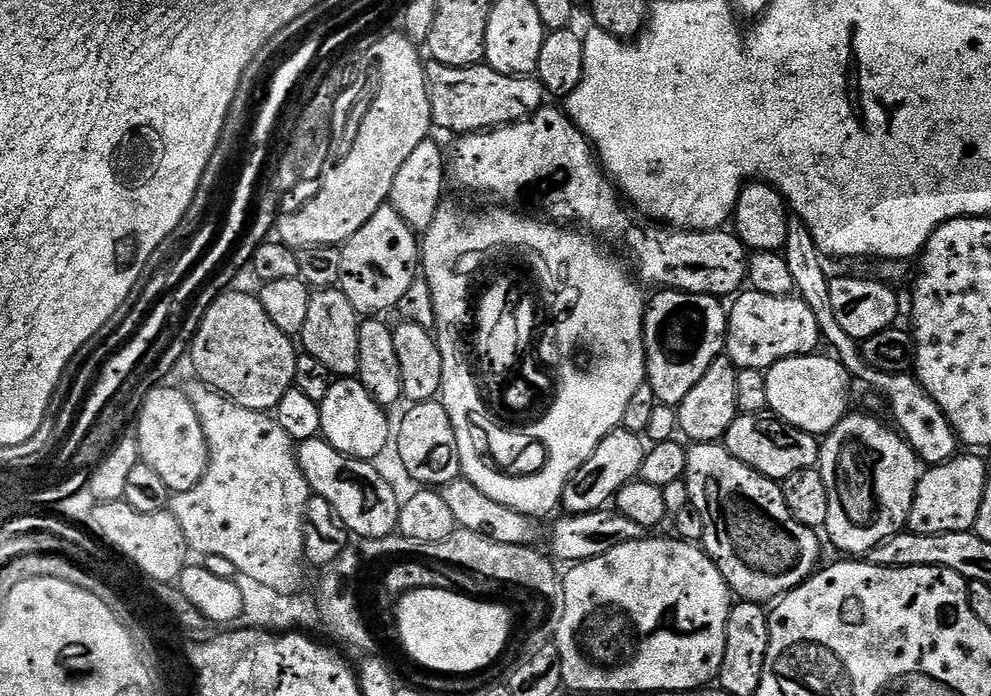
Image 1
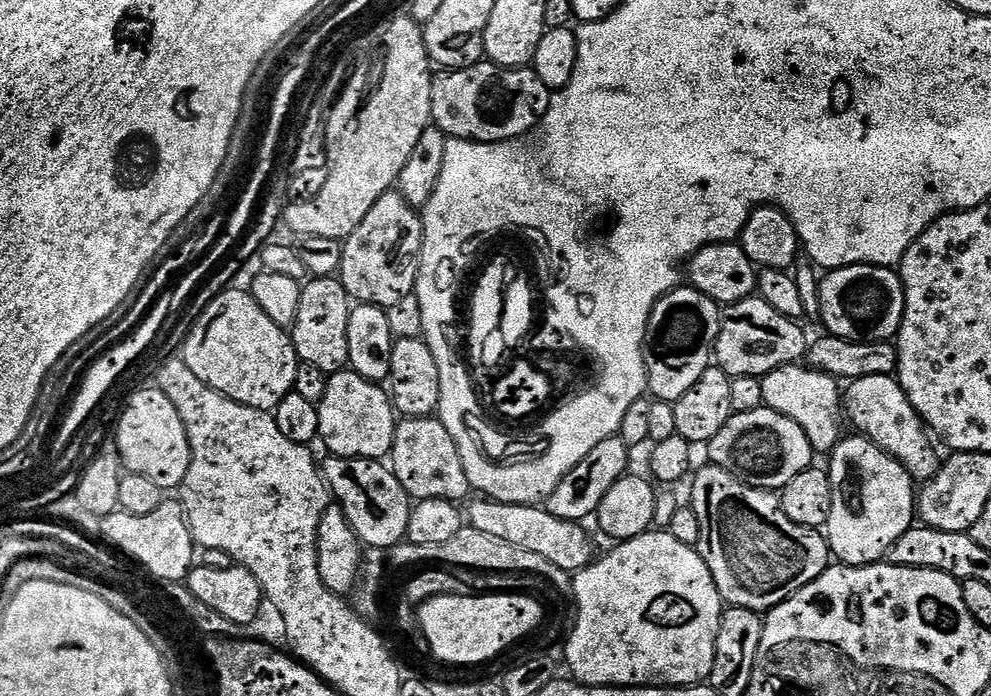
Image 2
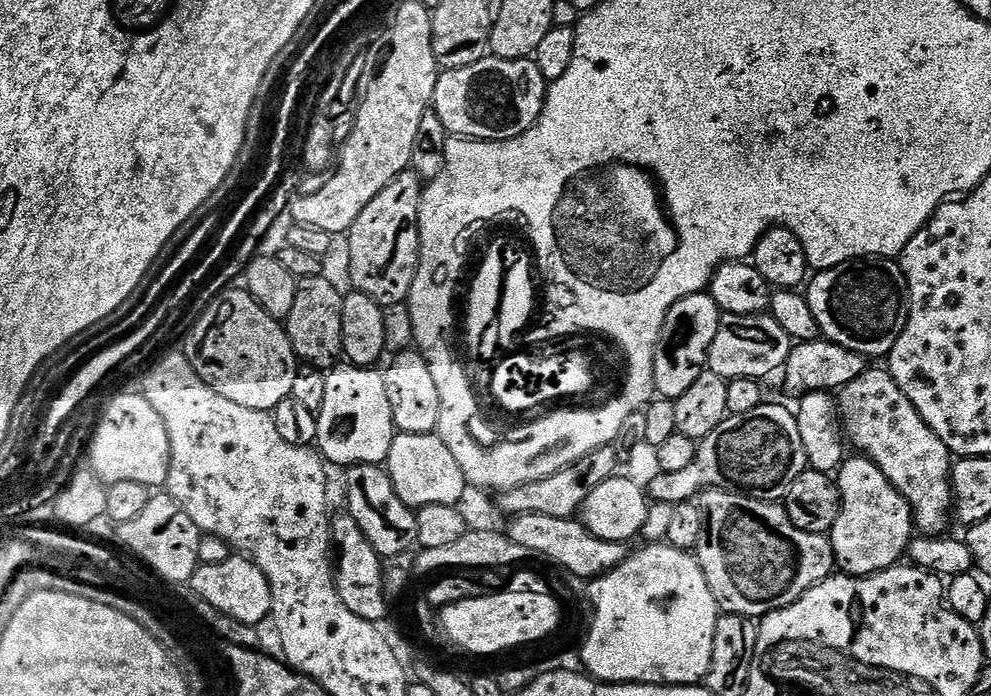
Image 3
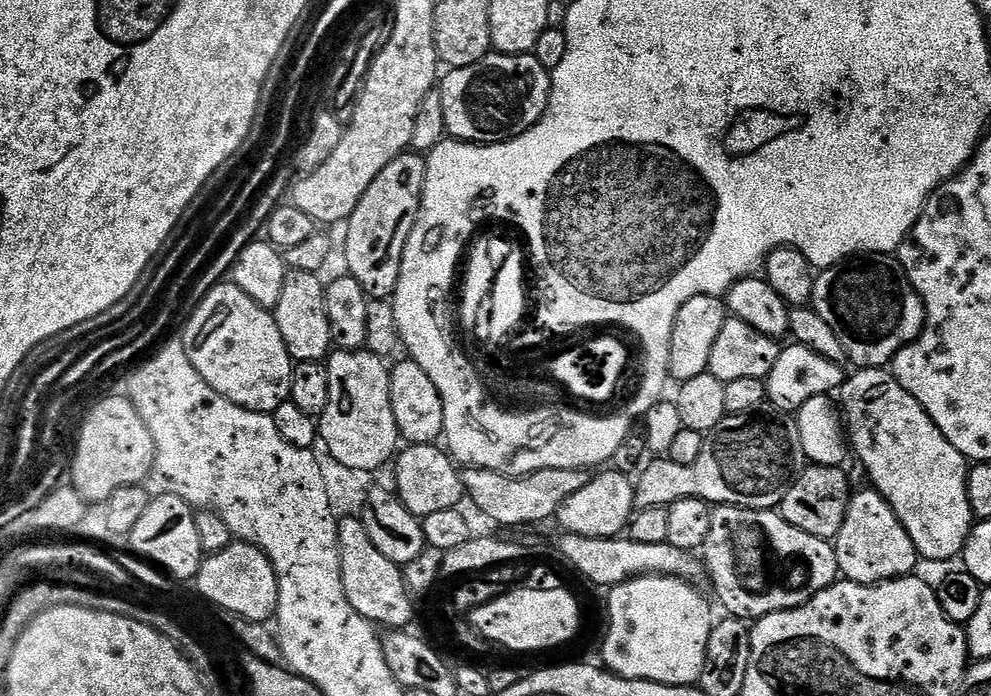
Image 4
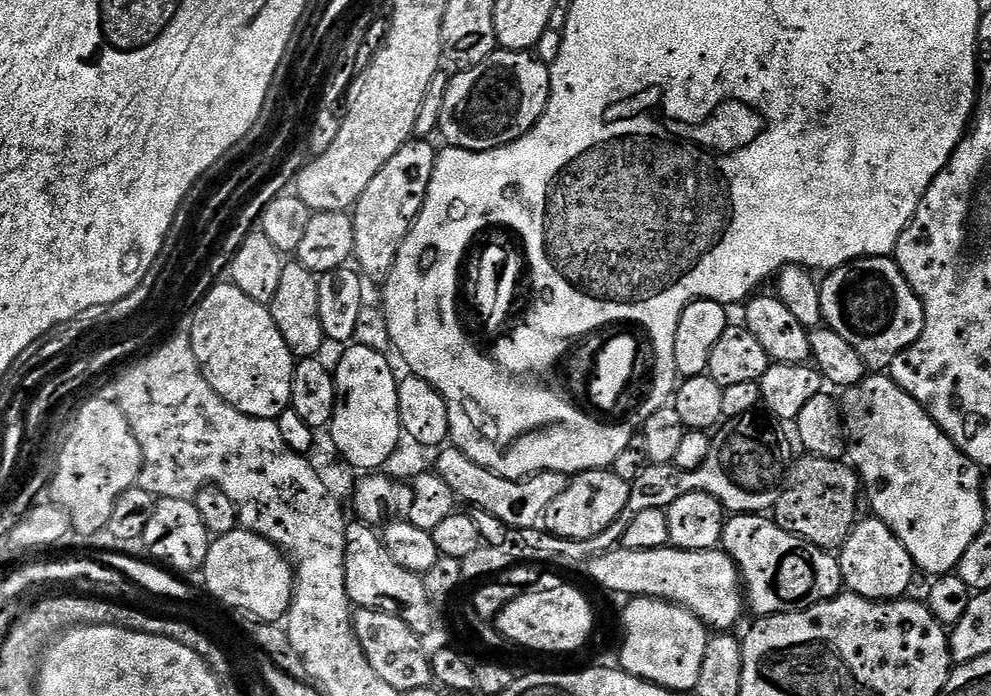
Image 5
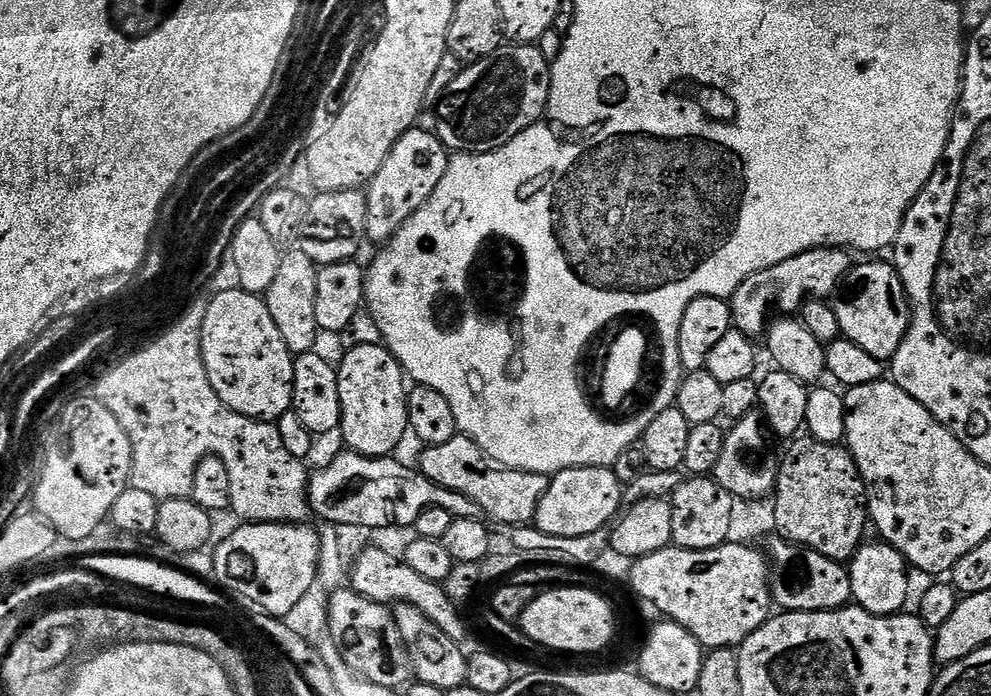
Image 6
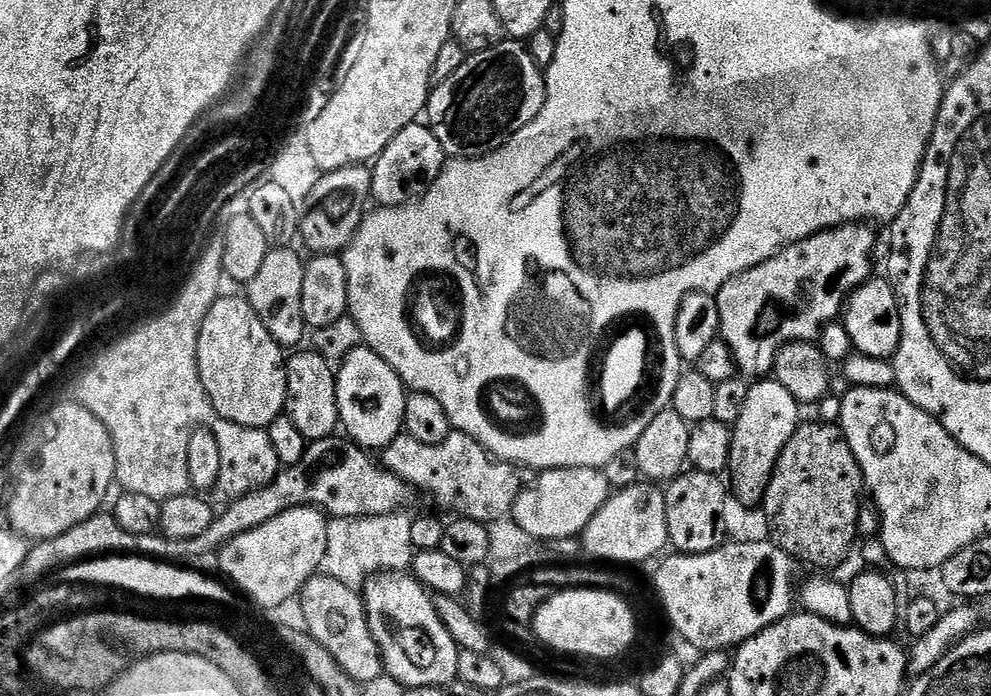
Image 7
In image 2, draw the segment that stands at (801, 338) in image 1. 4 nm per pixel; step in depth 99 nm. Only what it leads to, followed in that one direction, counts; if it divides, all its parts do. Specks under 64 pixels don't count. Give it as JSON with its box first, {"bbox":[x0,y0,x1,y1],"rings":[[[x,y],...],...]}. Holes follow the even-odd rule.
{"bbox":[714,294,810,377],"rings":[[[753,294],[748,299],[737,304],[727,305],[720,317],[720,329],[714,349],[715,367],[721,368],[728,376],[759,376],[767,377],[767,372],[775,373],[805,359],[810,347],[809,337],[804,337],[801,325],[795,320],[786,318],[786,314],[778,314],[770,302],[761,300],[759,295]]]}

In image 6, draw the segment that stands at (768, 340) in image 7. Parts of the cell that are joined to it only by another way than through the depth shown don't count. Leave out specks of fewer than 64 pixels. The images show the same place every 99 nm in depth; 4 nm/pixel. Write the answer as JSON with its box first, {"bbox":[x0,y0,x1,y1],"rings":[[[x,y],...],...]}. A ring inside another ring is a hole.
{"bbox":[730,248,849,337],"rings":[[[811,248],[809,252],[798,254],[778,266],[770,266],[746,278],[746,282],[742,282],[742,286],[738,286],[738,290],[730,298],[734,327],[748,337],[763,337],[769,323],[768,307],[771,304],[781,308],[784,311],[781,313],[796,314],[809,298],[831,297],[848,273],[848,256],[849,253],[842,248]]]}

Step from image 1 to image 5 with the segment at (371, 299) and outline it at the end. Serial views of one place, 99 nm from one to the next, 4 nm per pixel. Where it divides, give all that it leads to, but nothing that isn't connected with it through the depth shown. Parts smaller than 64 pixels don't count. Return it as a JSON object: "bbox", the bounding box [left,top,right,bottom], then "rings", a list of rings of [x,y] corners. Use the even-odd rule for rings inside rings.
{"bbox":[351,138,438,278],"rings":[[[424,138],[409,140],[402,146],[402,150],[398,150],[398,154],[394,154],[394,158],[390,158],[390,162],[386,162],[386,166],[382,166],[382,170],[378,170],[378,174],[374,174],[370,186],[366,186],[366,190],[362,190],[362,198],[358,198],[355,209],[351,213],[352,225],[354,226],[354,260],[359,271],[365,277],[383,278],[388,275],[394,266],[402,242],[408,237],[408,231],[412,229],[412,221],[422,210],[424,200],[430,190],[430,178],[434,174],[438,155],[437,145],[428,143],[432,142]]]}

